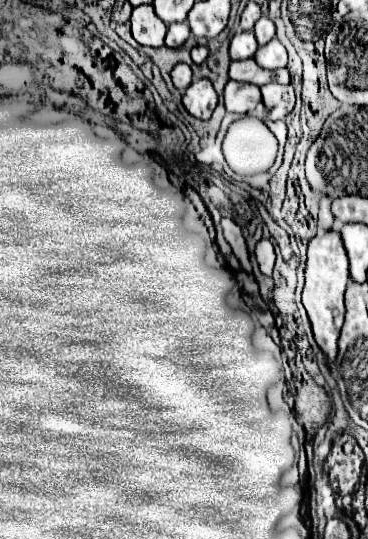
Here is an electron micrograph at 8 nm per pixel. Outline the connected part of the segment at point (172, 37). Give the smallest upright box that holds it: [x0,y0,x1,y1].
[165,22,189,48]

